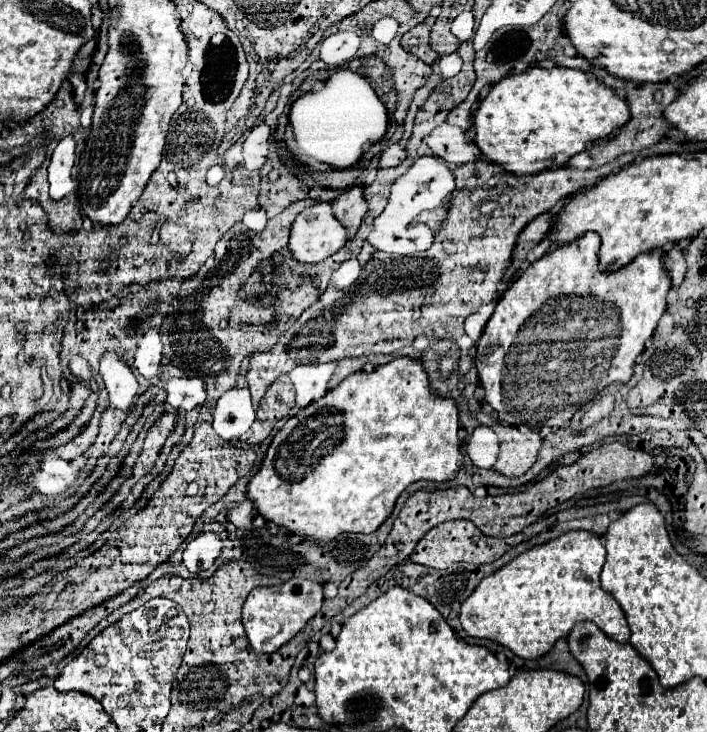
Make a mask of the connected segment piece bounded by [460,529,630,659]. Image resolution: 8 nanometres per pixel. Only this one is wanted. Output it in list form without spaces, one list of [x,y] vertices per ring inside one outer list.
[[[584,529],[566,531],[548,543],[536,545],[520,553],[496,573],[484,577],[478,589],[474,589],[474,593],[470,595],[470,599],[462,603],[460,623],[470,637],[496,641],[524,659],[538,659],[544,653],[548,653],[552,645],[560,637],[566,637],[570,629],[574,627],[574,623],[578,621],[594,621],[614,641],[630,643],[630,629],[626,623],[624,611],[620,609],[618,601],[600,587],[600,571],[602,571],[604,559],[606,559],[604,543],[596,533],[584,531]]]

